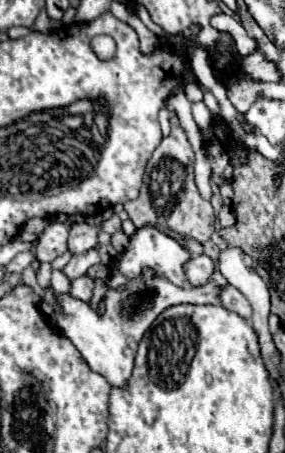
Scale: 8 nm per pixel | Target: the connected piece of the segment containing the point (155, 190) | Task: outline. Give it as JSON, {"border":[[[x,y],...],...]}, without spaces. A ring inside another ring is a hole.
{"border":[[[171,117],[171,135],[161,141],[155,149],[151,161],[147,163],[141,195],[135,201],[125,203],[125,211],[137,227],[151,225],[163,231],[173,231],[185,239],[195,239],[199,243],[209,241],[215,233],[215,211],[209,201],[201,199],[195,185],[195,151],[191,149],[183,129],[177,123],[177,117]]]}

